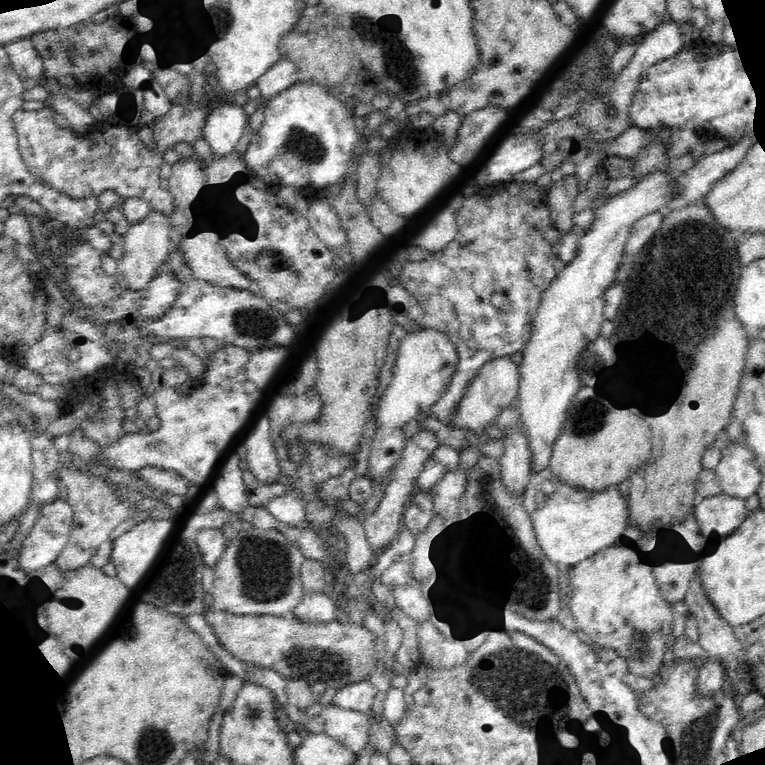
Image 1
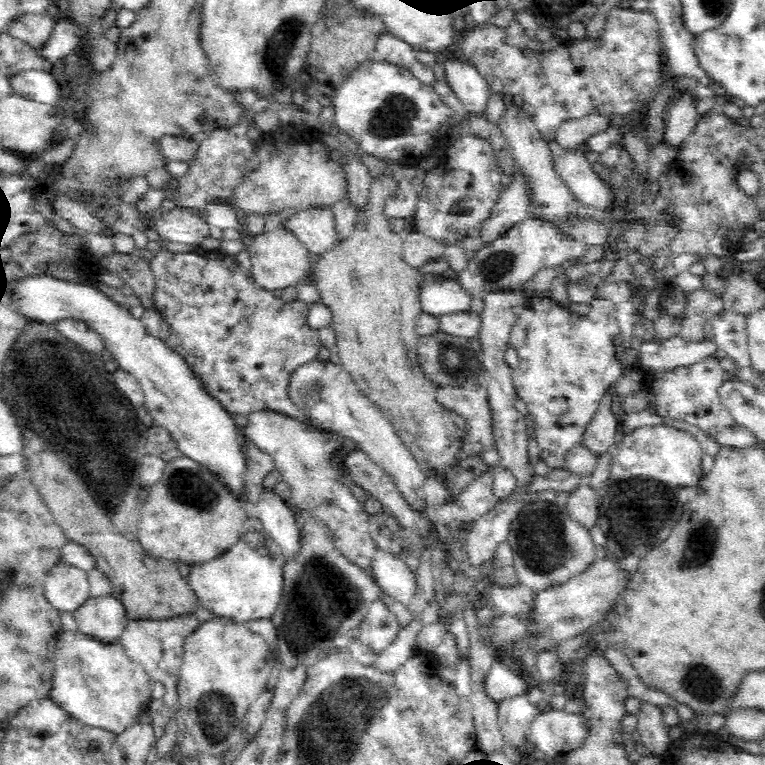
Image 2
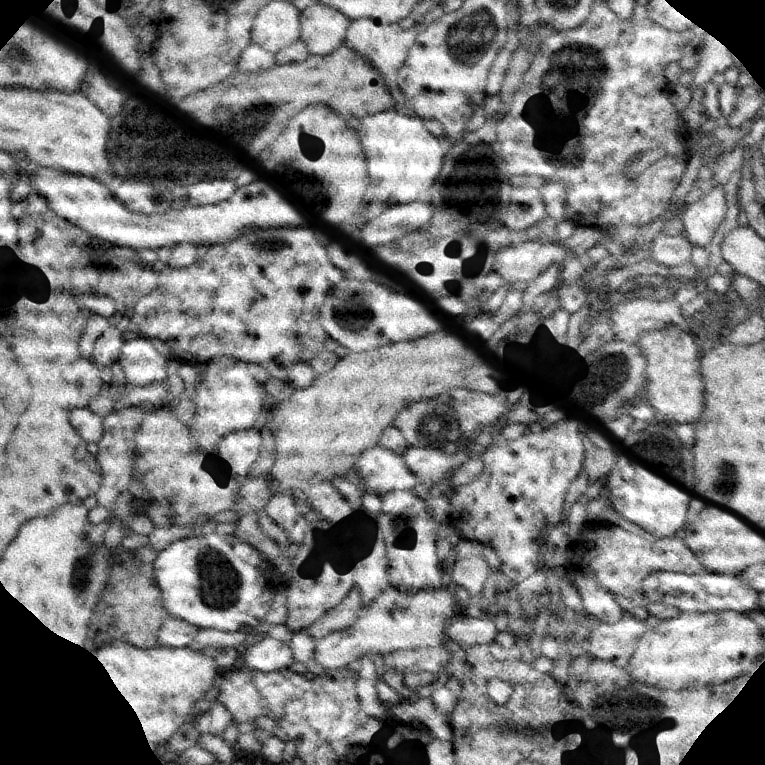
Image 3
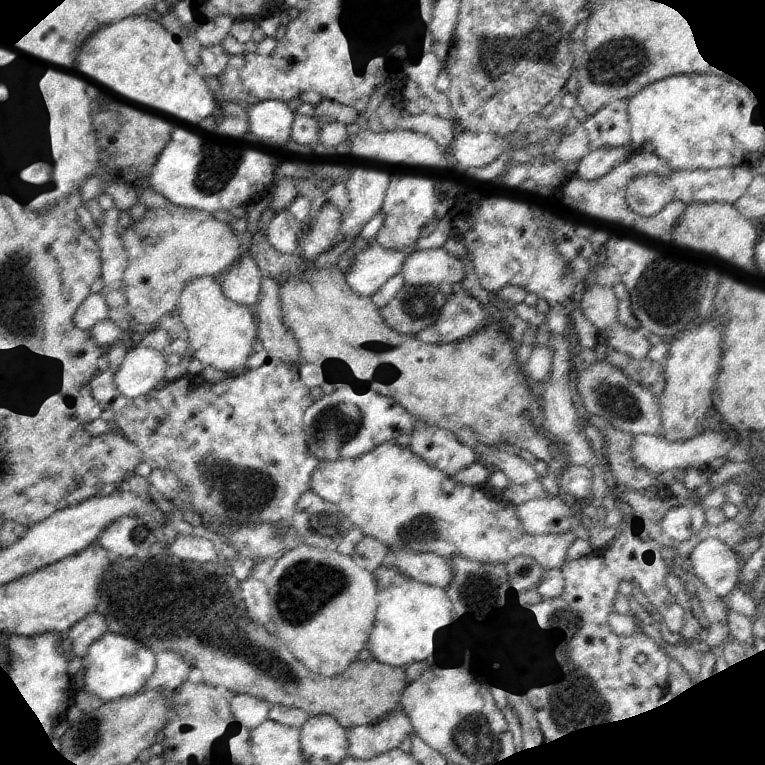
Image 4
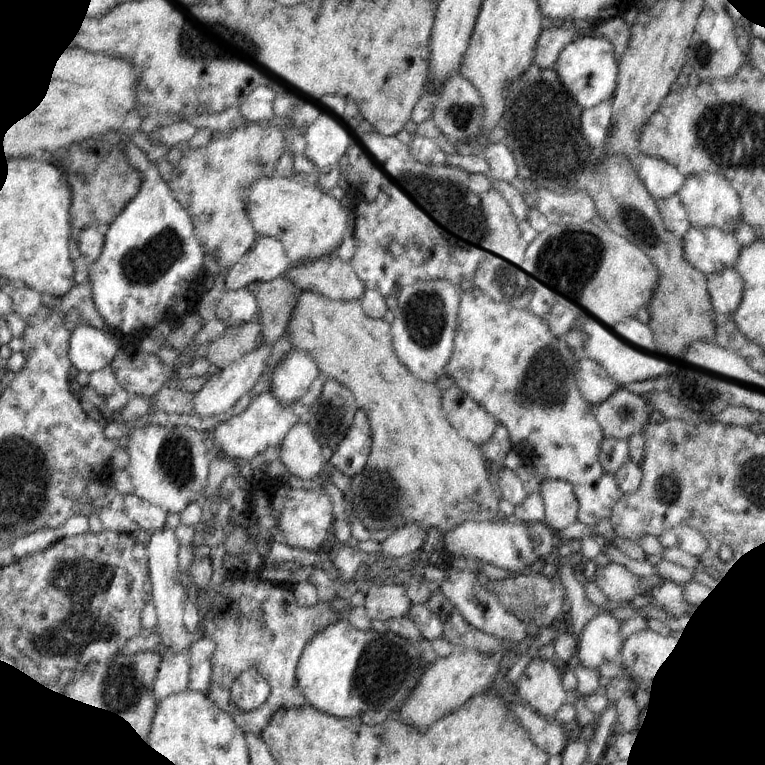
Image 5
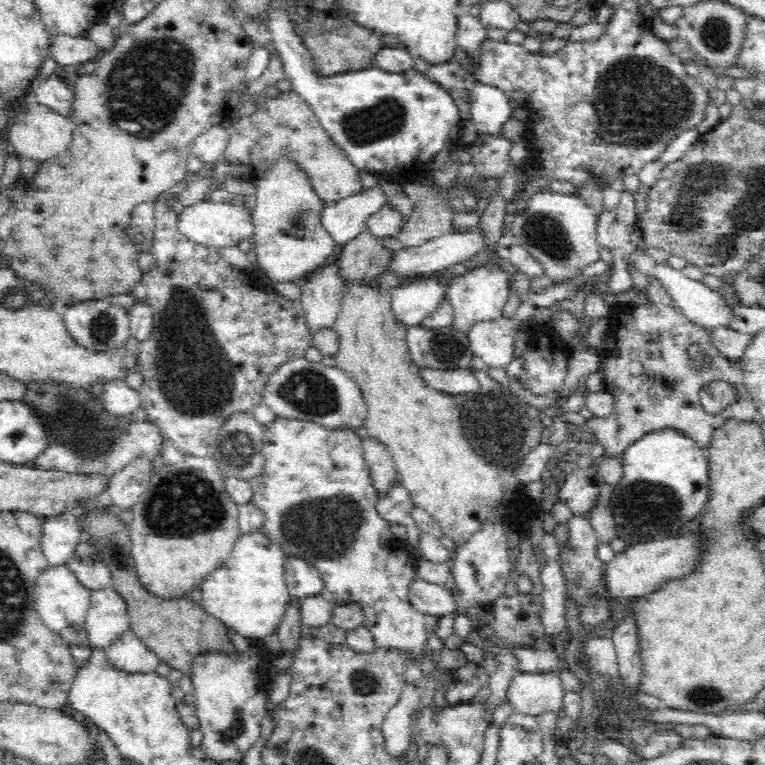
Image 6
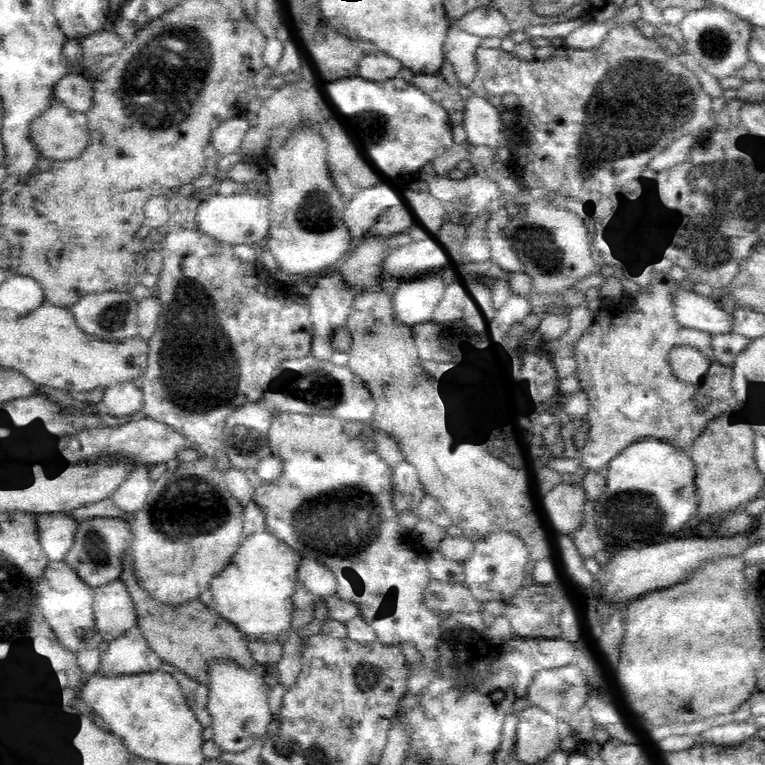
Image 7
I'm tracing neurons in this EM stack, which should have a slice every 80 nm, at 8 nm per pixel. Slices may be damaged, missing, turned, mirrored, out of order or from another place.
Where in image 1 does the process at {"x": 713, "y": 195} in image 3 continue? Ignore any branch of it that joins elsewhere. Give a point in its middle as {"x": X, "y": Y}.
{"x": 352, "y": 727}

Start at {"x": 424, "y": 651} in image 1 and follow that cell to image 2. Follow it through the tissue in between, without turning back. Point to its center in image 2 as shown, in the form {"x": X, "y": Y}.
{"x": 401, "y": 651}

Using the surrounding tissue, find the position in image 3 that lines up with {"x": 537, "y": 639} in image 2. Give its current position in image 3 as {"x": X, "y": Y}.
{"x": 660, "y": 305}

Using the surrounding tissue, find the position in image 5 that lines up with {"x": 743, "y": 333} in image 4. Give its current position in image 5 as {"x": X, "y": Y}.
{"x": 445, "y": 730}

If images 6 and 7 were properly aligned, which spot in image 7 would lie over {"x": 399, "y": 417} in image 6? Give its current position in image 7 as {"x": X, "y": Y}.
{"x": 410, "y": 412}

